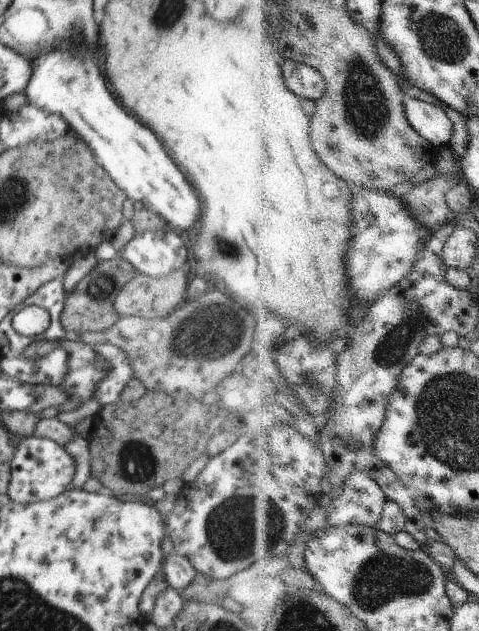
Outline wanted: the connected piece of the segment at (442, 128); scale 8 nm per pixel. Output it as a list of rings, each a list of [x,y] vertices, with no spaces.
[[[407,96],[406,112],[411,125],[414,125],[419,133],[434,141],[435,145],[440,148],[450,147],[451,139],[455,135],[455,123],[443,107]]]

